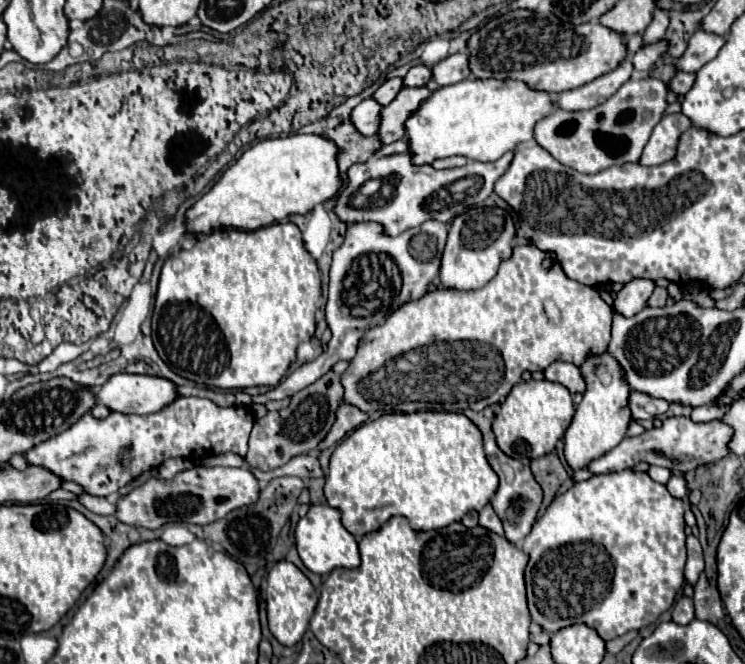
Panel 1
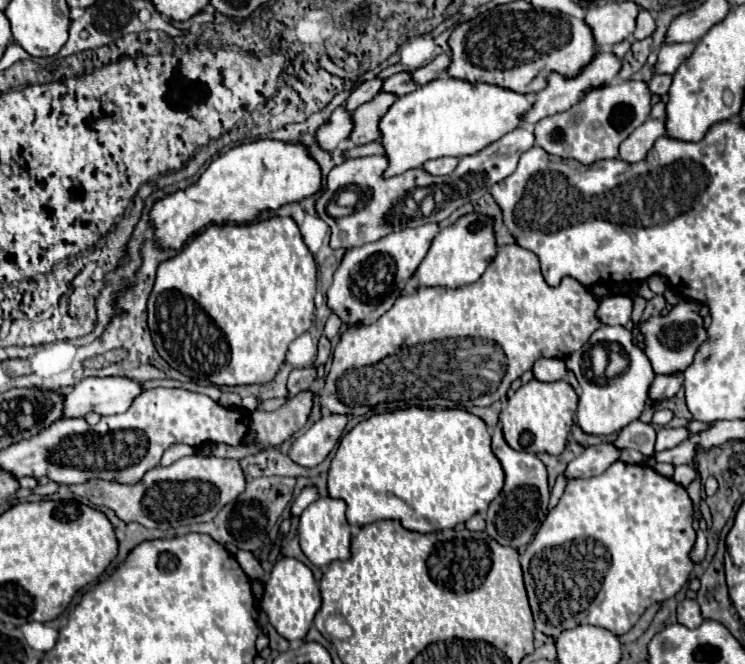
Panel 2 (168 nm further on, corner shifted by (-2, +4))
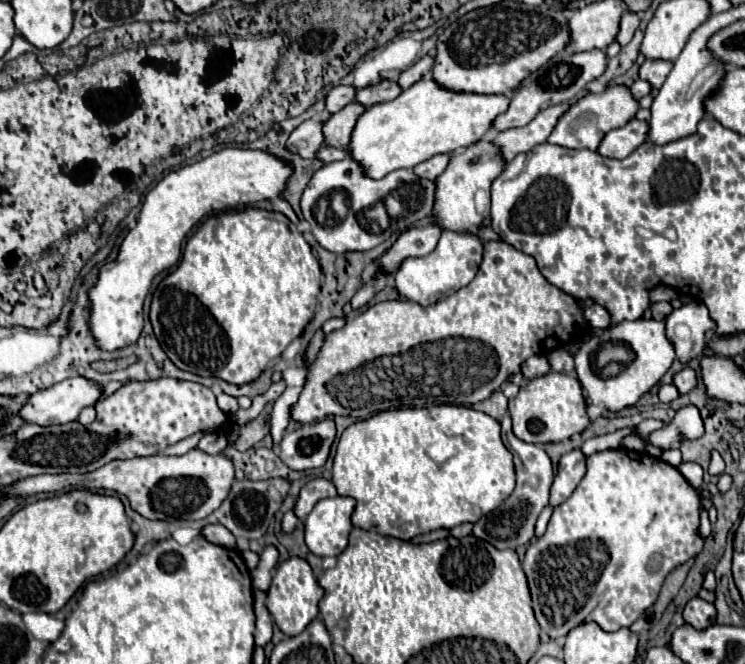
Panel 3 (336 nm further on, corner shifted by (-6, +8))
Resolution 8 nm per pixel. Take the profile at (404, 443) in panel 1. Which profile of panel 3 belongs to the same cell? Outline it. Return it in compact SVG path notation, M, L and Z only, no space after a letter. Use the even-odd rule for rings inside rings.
M442 404L434 408L386 410L348 426L336 448L332 482L340 496L356 498L354 526L376 528L382 536L410 540L438 528L476 522L494 512L512 494L516 476L512 454L500 438L498 420L466 406Z

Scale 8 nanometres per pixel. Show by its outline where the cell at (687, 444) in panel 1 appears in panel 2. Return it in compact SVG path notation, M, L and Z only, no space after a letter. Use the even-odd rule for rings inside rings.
M606 440L596 446L588 446L576 460L572 460L566 468L568 478L592 478L610 468L616 460L620 460L620 448L614 442Z

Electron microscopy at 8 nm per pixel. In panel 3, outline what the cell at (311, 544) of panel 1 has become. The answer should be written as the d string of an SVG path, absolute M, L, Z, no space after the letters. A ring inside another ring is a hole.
M350 496L324 498L316 502L312 512L306 516L306 546L316 556L338 556L352 530L352 512L356 500Z

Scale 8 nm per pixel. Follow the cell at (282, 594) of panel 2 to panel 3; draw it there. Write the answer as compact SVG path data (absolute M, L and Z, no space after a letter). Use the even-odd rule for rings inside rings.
M288 558L282 564L278 564L272 586L266 594L266 608L270 610L274 622L286 636L300 634L316 616L318 616L318 602L324 596L324 590L316 582L312 568L302 558Z

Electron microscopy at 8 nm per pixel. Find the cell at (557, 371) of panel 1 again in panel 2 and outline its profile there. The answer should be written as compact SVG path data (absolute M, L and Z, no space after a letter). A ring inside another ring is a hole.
M540 358L540 360L536 360L532 372L534 372L536 380L540 380L540 382L556 382L556 380L566 380L570 370L564 360Z

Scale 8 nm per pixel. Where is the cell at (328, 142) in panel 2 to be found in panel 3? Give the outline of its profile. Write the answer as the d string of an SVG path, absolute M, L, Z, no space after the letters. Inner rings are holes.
M304 120L286 140L286 148L302 158L314 158L324 142L322 122Z

